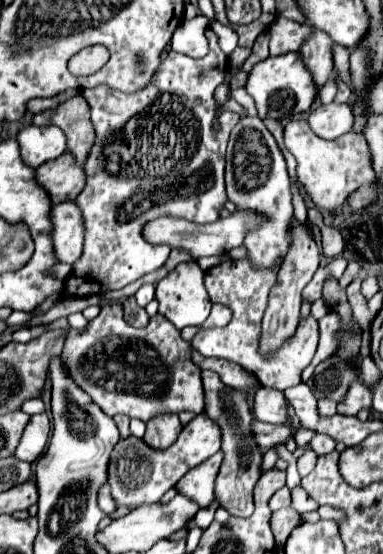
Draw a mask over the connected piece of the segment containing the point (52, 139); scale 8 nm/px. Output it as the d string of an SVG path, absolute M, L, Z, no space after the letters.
M27 126L17 134L21 158L27 166L37 168L67 150L65 132L57 126Z

